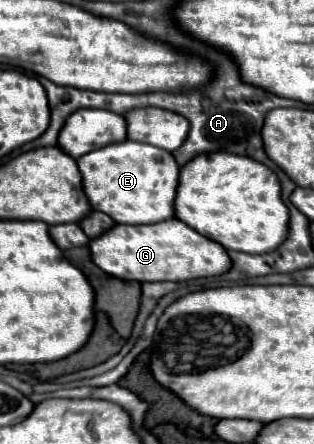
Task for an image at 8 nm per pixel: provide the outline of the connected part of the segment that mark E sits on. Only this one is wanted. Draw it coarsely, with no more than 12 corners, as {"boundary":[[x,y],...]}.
{"boundary":[[126,139],[80,157],[92,207],[116,223],[174,217],[172,153]]}

